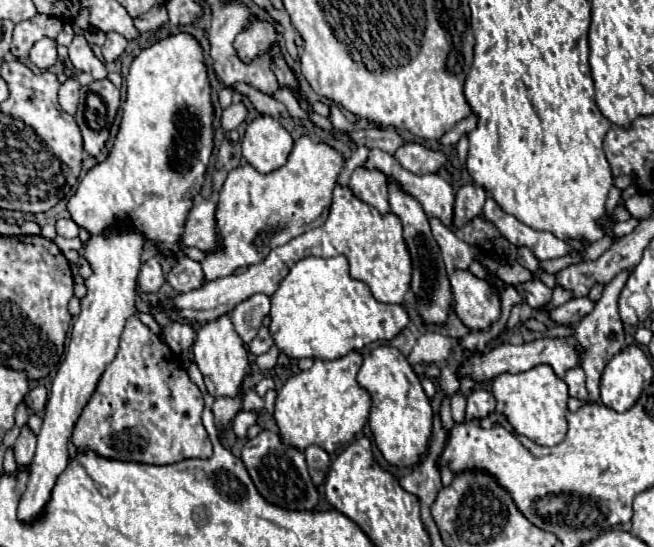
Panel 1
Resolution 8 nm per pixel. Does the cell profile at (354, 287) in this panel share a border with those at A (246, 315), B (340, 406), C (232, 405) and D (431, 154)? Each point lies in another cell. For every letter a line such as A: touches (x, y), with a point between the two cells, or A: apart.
A: touches (270, 306)
B: touches (337, 358)
C: apart
D: apart

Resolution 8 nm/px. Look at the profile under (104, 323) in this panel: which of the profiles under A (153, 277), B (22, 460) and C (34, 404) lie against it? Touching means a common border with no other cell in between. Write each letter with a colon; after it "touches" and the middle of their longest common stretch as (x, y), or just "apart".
A: touches (137, 276)
B: touches (34, 452)
C: touches (45, 403)

